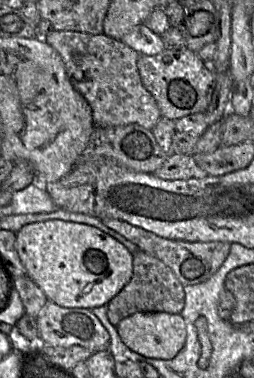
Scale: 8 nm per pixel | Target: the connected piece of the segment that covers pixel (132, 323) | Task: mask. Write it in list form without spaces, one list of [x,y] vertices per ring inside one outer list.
[[[135,313],[122,319],[115,328],[127,348],[156,360],[173,359],[183,348],[186,339],[186,325],[180,314]]]

